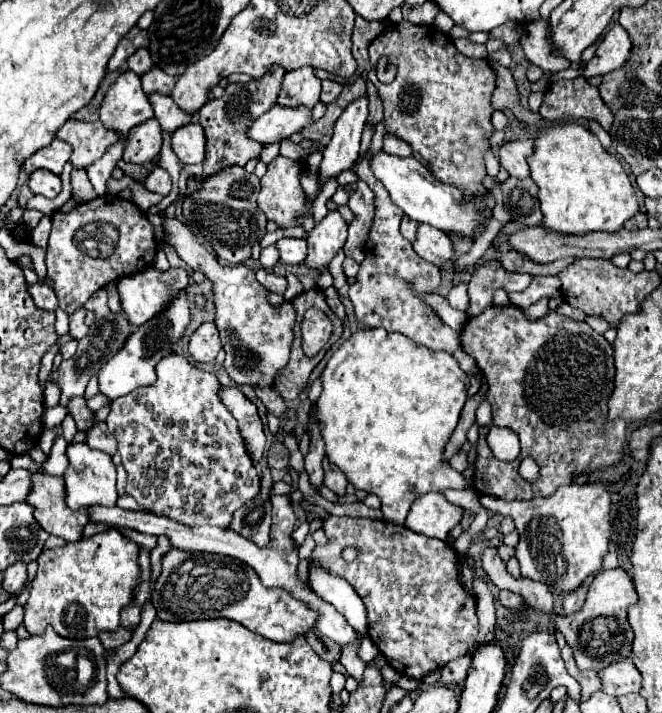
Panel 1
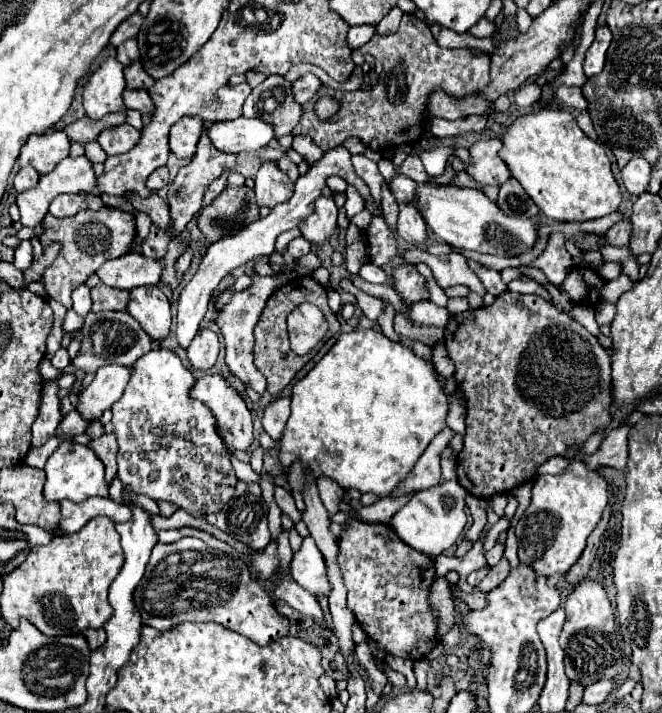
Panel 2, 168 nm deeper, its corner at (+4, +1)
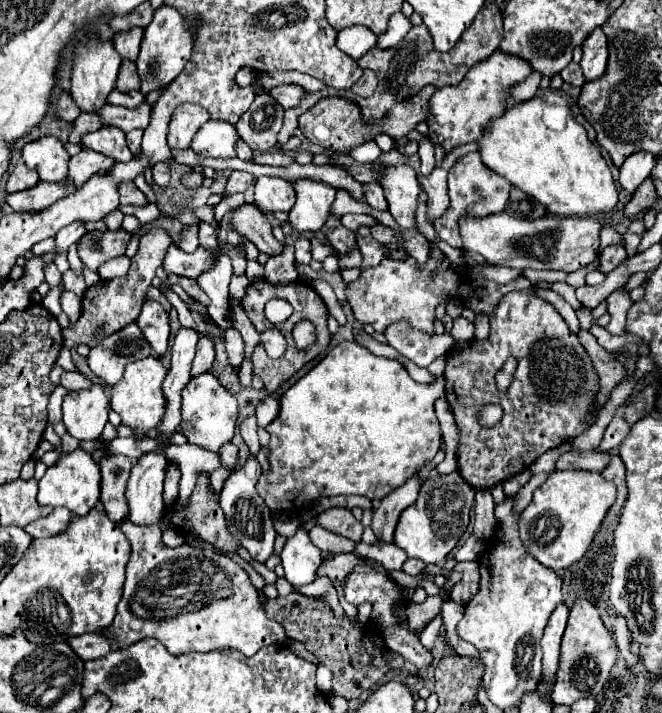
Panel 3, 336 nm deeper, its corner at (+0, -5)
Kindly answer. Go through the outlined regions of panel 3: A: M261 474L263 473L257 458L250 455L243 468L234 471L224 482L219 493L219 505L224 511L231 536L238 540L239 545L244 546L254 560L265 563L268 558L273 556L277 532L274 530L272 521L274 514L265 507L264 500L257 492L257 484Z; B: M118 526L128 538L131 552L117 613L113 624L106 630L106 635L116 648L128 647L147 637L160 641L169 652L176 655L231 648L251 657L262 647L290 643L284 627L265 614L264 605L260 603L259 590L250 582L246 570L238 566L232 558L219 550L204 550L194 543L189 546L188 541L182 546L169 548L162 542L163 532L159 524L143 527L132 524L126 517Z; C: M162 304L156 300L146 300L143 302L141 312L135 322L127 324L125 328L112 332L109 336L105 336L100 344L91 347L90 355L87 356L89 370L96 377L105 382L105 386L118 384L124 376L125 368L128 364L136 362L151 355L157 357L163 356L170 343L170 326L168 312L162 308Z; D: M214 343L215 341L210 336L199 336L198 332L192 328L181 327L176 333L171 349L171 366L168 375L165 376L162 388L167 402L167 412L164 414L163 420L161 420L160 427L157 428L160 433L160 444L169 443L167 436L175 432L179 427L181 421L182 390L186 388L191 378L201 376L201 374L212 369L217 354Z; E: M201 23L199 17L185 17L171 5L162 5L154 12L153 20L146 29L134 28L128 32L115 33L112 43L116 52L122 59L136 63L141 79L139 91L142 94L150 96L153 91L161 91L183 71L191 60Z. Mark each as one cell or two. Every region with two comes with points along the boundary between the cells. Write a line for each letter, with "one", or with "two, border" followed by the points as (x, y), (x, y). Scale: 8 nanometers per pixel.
A: one
B: one
C: two, border (135, 322), (145, 338), (154, 353)
D: two, border (199, 336), (195, 354), (191, 361), (190, 373), (192, 377)
E: two, border (144, 29), (139, 46), (135, 62)

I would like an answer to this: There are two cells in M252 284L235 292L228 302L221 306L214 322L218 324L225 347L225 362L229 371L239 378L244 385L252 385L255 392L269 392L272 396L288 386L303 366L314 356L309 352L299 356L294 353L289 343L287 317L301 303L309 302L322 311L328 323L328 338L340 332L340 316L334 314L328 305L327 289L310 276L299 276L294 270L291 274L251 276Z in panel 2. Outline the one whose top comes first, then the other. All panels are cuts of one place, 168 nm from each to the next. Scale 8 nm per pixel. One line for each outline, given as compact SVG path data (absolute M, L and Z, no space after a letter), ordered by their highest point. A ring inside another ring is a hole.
M294 270L291 274L274 274L259 276L251 276L252 284L242 290L235 292L228 302L221 306L220 311L214 322L218 324L225 347L225 362L228 365L229 371L239 378L244 385L252 385L255 392L263 394L266 391L267 381L264 375L254 366L253 346L254 346L254 327L259 322L260 314L266 306L268 297L272 295L273 290L277 290L283 284L287 284L290 280L297 277L297 272Z
M297 275L297 277L290 280L287 284L283 284L283 286L280 286L277 290L273 290L272 295L268 297L266 306L264 306L262 314L260 314L259 322L254 327L253 333L255 341L253 356L254 366L256 366L260 373L266 378L266 391L272 396L278 397L278 394L280 394L295 377L295 374L314 356L314 352L299 356L293 352L289 343L287 317L296 306L304 302L315 304L315 306L322 311L325 320L327 320L328 338L330 338L332 334L338 335L338 332L340 332L342 320L340 316L330 310L327 291L326 287L321 286L314 277Z

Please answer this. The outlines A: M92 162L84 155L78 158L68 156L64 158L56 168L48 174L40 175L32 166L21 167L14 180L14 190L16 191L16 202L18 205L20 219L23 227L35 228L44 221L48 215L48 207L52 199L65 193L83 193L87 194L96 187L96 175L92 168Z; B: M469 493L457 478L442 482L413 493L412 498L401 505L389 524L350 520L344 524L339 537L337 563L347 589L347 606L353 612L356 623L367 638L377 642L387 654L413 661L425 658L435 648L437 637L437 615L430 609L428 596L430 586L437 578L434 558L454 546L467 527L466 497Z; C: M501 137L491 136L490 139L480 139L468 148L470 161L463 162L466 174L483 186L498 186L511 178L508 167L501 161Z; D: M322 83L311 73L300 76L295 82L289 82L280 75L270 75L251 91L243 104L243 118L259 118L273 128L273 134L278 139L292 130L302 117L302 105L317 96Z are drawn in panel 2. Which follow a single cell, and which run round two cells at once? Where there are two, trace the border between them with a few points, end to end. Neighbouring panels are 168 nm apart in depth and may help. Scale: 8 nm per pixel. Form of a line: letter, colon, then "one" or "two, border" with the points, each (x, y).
A: two, border (40, 175), (35, 185), (16, 193)
B: two, border (389, 524), (391, 529), (408, 545), (433, 559)
C: one
D: two, border (292, 82), (292, 99), (301, 105)

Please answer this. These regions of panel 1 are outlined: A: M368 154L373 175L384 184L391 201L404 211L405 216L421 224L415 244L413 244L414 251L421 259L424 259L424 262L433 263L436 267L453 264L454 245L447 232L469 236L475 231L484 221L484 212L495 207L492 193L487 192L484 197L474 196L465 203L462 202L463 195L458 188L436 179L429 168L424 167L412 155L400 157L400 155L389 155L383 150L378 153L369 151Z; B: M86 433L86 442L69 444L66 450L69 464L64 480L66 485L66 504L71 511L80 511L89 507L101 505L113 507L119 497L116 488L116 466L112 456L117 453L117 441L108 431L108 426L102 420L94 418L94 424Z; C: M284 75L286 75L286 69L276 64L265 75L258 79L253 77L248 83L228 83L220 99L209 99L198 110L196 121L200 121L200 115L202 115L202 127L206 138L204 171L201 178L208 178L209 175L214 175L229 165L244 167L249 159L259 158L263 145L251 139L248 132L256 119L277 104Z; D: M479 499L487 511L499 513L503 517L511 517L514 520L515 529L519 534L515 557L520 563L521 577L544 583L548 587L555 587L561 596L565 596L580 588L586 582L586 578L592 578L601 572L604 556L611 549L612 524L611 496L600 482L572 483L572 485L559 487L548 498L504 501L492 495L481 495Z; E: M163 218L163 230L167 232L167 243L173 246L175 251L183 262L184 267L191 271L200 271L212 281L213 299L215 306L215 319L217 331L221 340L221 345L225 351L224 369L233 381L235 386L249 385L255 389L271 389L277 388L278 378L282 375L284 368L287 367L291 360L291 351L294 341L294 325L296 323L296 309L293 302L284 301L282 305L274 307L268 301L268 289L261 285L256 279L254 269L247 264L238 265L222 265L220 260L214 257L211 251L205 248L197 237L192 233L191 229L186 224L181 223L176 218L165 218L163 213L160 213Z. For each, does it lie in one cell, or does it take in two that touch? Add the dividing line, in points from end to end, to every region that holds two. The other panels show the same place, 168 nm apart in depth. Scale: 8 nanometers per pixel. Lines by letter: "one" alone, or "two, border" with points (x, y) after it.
A: two, border (421, 224), (427, 223), (446, 232)
B: two, border (84, 442), (92, 448), (107, 452), (111, 456)
C: one
D: one
E: one

